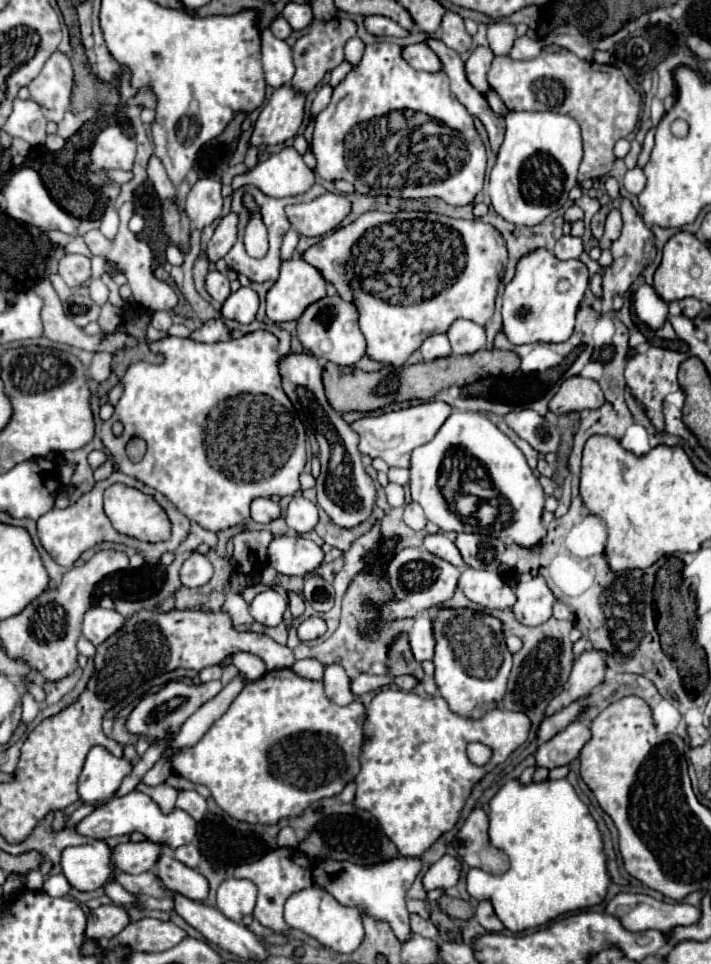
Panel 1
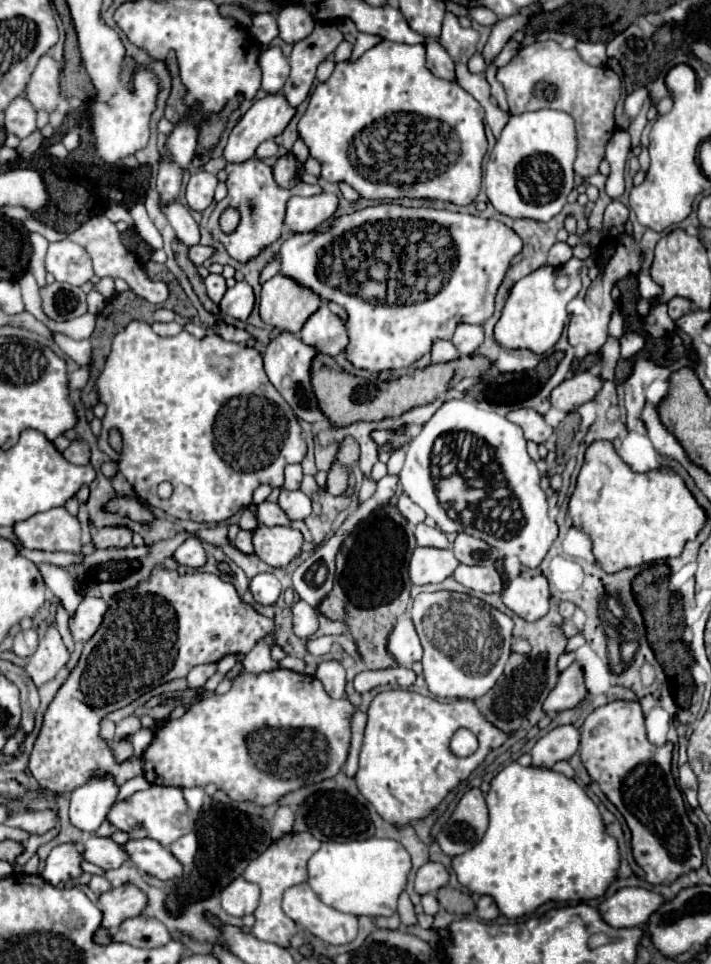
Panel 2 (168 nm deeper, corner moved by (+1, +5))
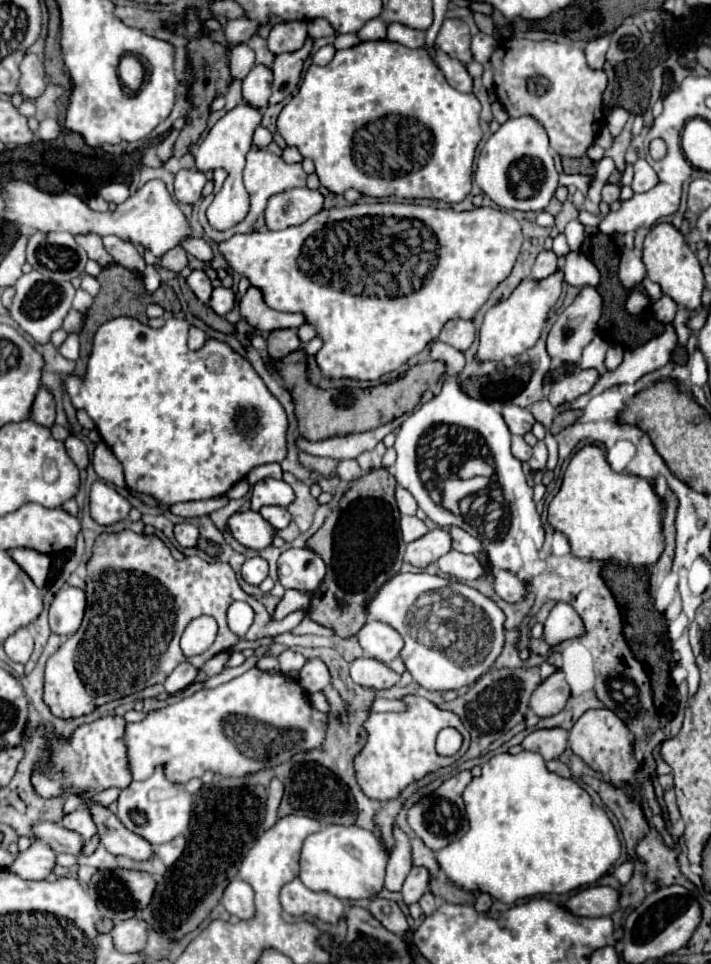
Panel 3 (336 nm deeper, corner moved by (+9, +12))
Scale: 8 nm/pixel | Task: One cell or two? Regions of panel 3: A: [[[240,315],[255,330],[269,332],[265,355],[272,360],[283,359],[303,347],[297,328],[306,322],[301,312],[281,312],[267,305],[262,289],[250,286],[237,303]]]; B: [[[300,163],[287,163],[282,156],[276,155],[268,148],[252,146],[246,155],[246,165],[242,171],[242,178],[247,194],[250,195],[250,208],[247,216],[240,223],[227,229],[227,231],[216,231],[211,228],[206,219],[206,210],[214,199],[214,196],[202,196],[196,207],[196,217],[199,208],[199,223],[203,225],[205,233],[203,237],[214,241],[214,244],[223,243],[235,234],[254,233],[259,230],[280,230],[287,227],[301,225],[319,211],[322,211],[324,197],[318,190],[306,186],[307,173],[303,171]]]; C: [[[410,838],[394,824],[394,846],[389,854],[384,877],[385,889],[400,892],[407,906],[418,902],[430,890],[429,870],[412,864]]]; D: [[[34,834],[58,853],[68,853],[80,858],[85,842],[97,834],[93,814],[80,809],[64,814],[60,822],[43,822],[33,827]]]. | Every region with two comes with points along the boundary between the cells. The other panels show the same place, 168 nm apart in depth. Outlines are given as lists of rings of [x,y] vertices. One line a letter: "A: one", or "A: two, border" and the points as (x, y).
A: two, border (296, 329), (277, 328), (269, 332)
B: two, border (306, 186), (288, 188), (273, 194), (268, 199), (264, 209), (266, 228)
C: two, border (414, 866), (404, 878), (400, 892)
D: two, border (60, 822), (61, 825), (75, 830), (85, 841)

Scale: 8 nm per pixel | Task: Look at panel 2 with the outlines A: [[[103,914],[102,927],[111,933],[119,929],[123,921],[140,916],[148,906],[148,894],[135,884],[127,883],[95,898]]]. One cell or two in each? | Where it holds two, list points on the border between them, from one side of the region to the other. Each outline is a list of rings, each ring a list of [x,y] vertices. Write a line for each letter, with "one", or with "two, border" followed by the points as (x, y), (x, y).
A: one

